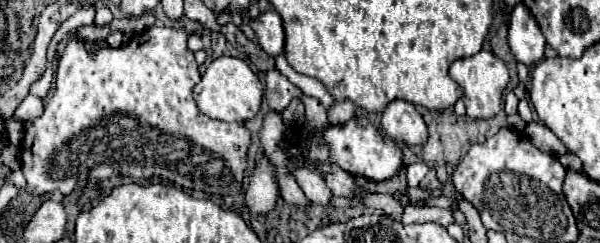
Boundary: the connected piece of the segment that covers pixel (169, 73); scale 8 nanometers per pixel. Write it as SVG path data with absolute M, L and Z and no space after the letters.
M151 26L147 28L141 36L131 38L131 42L127 46L121 48L99 48L95 52L89 52L83 44L83 40L79 40L75 34L71 34L63 54L59 56L59 68L57 68L57 78L55 78L55 90L51 96L45 98L45 110L39 118L33 120L25 120L23 128L25 128L25 136L21 142L21 172L27 180L27 192L31 196L43 196L43 194L53 194L53 192L61 192L63 196L69 196L77 182L81 172L87 170L97 170L97 180L107 180L113 176L129 176L129 178L161 178L167 180L175 186L187 188L187 190L199 190L199 192L207 192L207 194L237 194L241 190L243 184L243 174L247 168L247 148L249 148L249 130L241 124L241 122L221 122L221 120L213 120L209 116L205 116L203 112L199 112L197 102L193 98L193 88L195 84L201 80L199 76L199 66L193 58L193 52L187 48L187 32L181 26Z

